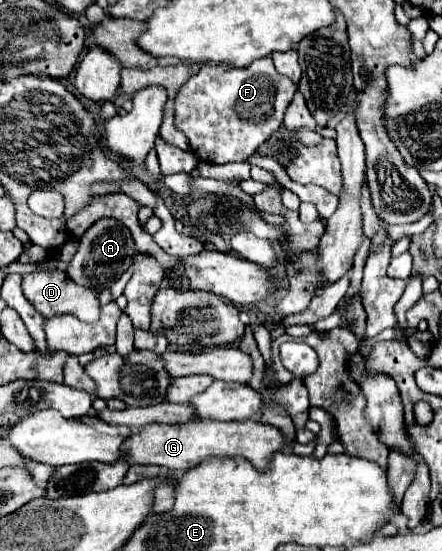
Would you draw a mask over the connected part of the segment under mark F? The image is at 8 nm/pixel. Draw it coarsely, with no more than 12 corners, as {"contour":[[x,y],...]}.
{"contour":[[270,57],[204,65],[174,123],[206,163],[246,161],[296,93]]}

